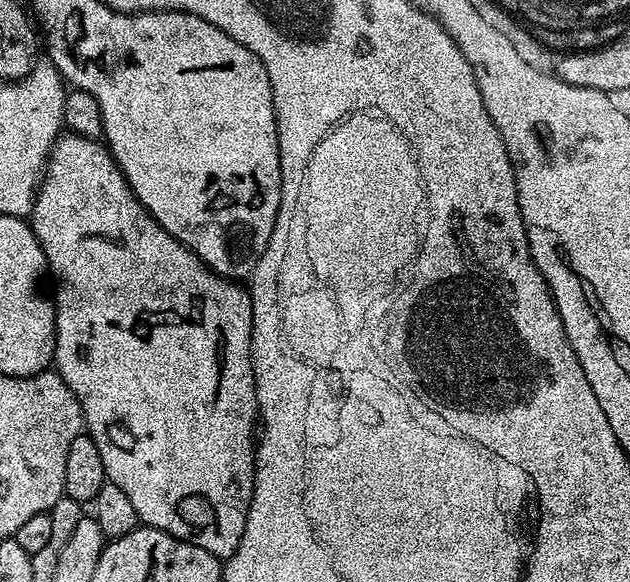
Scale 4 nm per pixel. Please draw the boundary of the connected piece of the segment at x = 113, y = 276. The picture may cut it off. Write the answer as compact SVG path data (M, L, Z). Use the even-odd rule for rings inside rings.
M73 132L57 136L55 144L52 145L52 153L48 156L48 163L44 169L44 178L36 190L36 201L32 203L30 223L44 251L44 257L48 263L47 271L50 273L51 279L53 276L57 280L56 296L54 295L56 306L56 355L54 357L54 370L60 375L62 382L66 382L66 386L70 386L70 390L74 390L74 398L78 398L80 409L84 415L86 435L98 446L98 454L102 454L102 466L104 467L107 483L118 486L118 490L124 491L129 496L141 525L162 530L182 542L190 542L194 546L202 546L202 550L210 550L210 554L214 554L222 562L229 560L234 554L234 550L238 550L238 542L242 542L242 530L246 530L246 514L250 510L252 491L254 490L254 474L256 473L254 433L258 428L258 409L256 407L256 383L254 382L254 370L252 369L252 297L249 289L245 285L243 288L242 285L235 284L235 279L220 276L212 271L211 268L206 267L198 258L198 254L194 254L182 242L178 242L178 238L174 238L156 221L144 209L142 202L136 197L134 190L126 182L122 170L117 166L112 153L108 151L107 144L100 140L91 140Z

